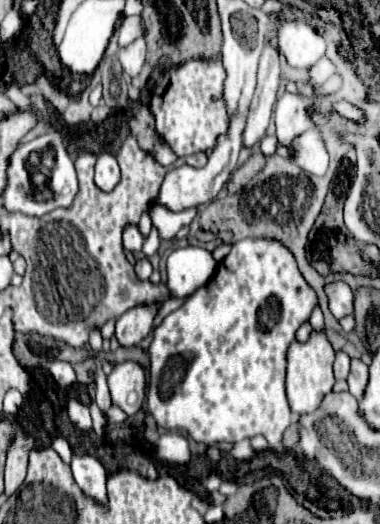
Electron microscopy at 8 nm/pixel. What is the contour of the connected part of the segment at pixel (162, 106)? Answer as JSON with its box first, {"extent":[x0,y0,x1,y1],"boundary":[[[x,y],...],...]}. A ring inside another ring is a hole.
{"extent":[150,54,230,158],"boundary":[[[222,54],[188,60],[164,72],[162,80],[152,92],[150,112],[156,118],[158,136],[172,148],[176,156],[184,158],[214,150],[218,136],[228,134],[230,114],[224,102],[224,80],[226,70],[222,66]]]}

